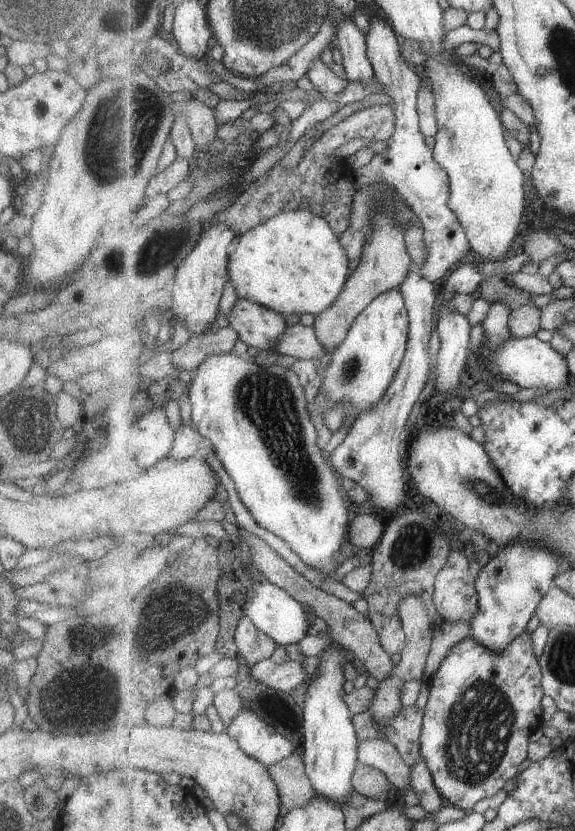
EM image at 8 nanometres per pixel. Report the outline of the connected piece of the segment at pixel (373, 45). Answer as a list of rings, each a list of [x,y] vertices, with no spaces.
[[[376,14],[371,15],[369,21],[370,30],[366,36],[368,56],[374,67],[375,80],[384,87],[384,93],[392,99],[391,106],[396,113],[396,130],[387,141],[386,148],[376,154],[370,164],[353,171],[352,182],[357,189],[368,185],[388,185],[409,204],[424,229],[428,253],[428,260],[416,270],[426,280],[436,283],[457,262],[461,262],[471,252],[472,247],[468,234],[448,204],[451,193],[448,173],[437,162],[434,151],[427,146],[420,126],[418,93],[422,79],[402,56],[402,46],[399,46],[399,40],[391,24]]]

